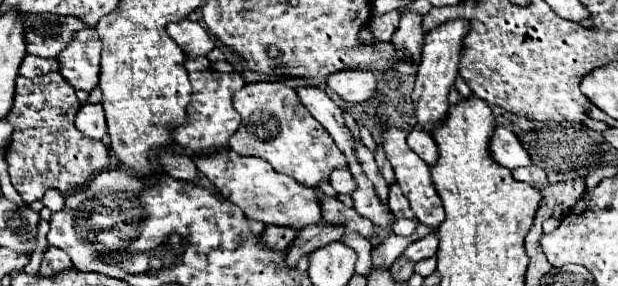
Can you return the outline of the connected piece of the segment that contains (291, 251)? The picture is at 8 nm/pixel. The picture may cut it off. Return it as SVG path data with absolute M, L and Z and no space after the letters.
M322 221L320 225L308 225L308 227L300 229L296 241L292 243L292 247L288 247L288 251L286 251L286 263L290 267L294 267L300 257L310 255L318 247L328 245L332 241L340 241L342 235L344 235L342 225L328 225L326 221Z

